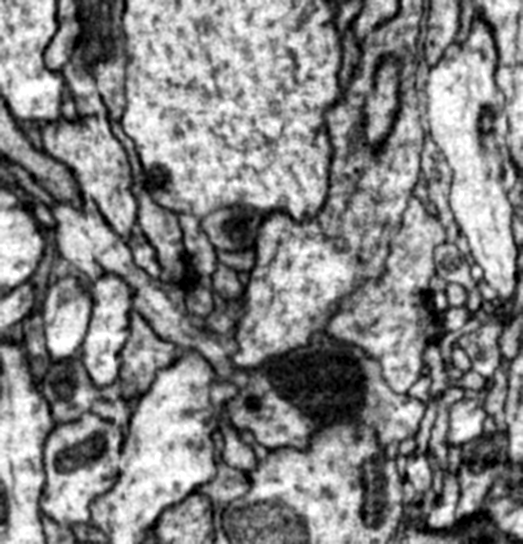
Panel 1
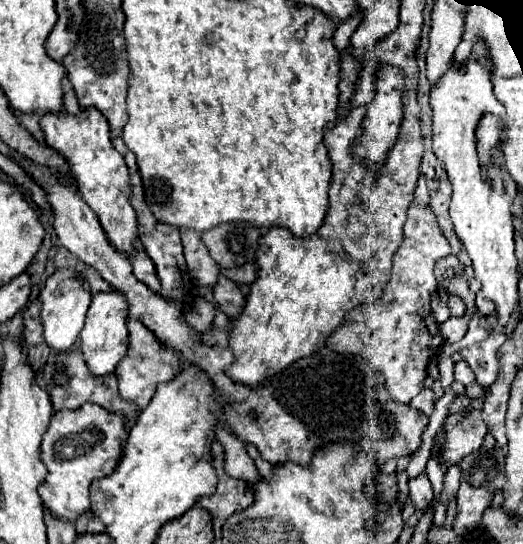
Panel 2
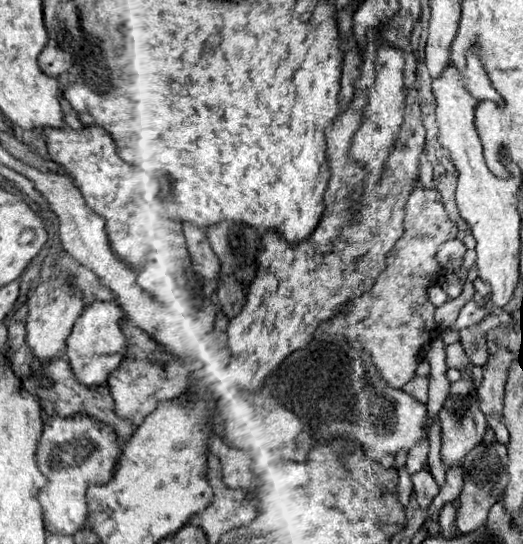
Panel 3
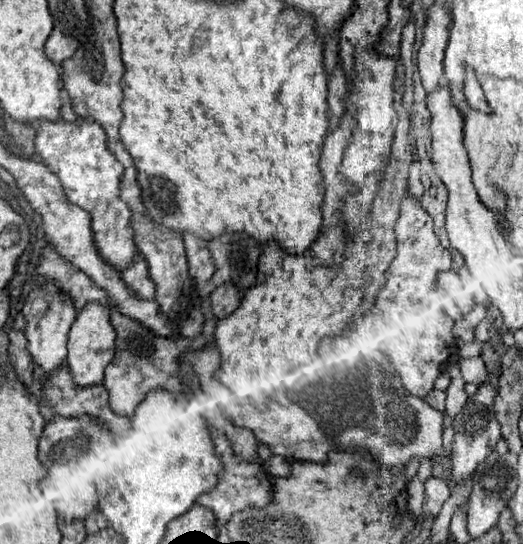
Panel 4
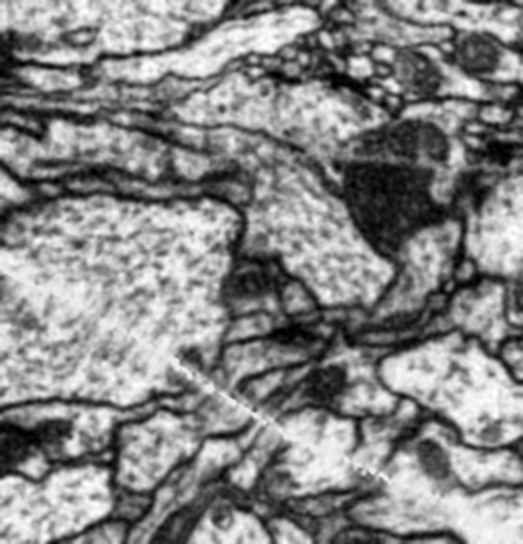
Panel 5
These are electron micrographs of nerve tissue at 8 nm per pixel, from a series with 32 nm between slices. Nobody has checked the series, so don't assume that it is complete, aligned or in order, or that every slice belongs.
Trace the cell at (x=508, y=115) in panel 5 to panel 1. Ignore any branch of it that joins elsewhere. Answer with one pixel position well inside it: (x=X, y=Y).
(x=419, y=473)

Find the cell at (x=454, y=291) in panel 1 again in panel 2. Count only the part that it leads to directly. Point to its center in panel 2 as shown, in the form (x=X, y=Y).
(x=456, y=305)

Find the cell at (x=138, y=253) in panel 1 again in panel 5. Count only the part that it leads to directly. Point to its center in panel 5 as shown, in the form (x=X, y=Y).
(x=263, y=385)

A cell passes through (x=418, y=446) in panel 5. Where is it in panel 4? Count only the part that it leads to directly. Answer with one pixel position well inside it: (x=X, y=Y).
(x=73, y=448)

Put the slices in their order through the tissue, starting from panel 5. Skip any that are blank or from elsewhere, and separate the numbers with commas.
5, 4, 3, 2, 1

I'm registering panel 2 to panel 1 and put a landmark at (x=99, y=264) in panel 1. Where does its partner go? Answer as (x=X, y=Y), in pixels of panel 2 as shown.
(x=99, y=276)

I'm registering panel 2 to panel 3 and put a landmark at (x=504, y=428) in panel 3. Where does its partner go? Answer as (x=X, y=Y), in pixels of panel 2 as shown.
(x=504, y=437)

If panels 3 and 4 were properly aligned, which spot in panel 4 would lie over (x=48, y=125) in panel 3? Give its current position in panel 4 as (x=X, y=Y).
(x=41, y=113)

